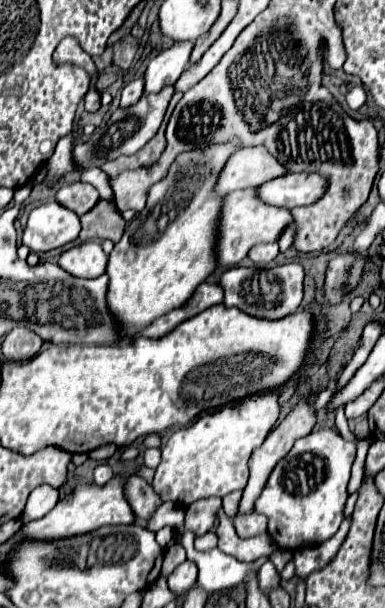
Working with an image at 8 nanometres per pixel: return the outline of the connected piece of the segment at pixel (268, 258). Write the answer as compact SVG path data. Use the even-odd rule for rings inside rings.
M257 244L249 250L249 260L253 260L255 264L269 264L275 260L275 256L279 254L279 246L273 244Z

